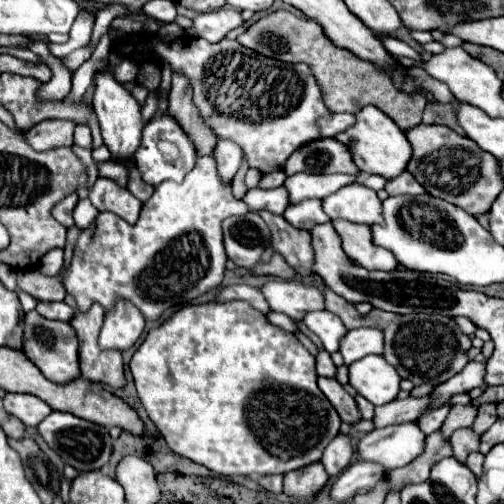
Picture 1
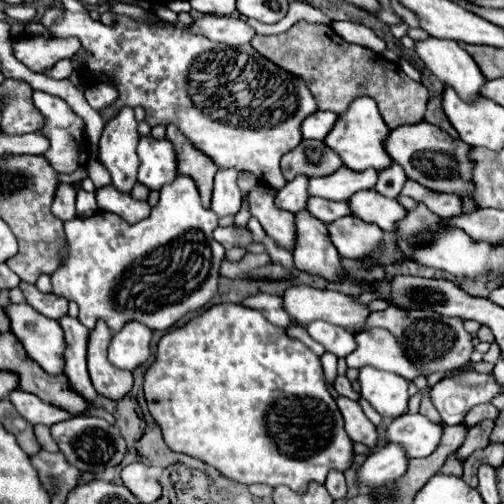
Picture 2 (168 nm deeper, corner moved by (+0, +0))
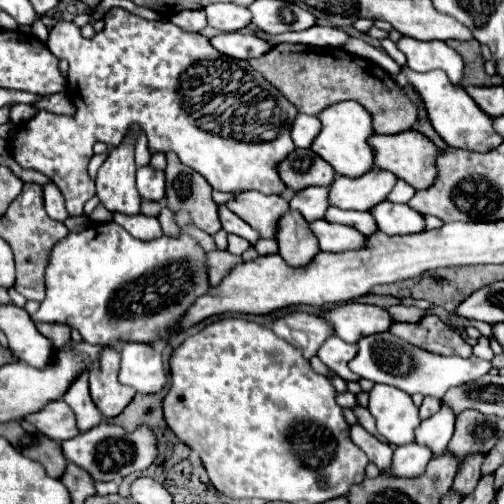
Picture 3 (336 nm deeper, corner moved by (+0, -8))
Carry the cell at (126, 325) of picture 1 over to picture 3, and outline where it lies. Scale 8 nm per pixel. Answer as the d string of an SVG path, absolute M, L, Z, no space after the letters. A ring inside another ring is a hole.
M141 342L123 344L119 382L135 388L139 394L161 392L167 384L167 372L159 348Z

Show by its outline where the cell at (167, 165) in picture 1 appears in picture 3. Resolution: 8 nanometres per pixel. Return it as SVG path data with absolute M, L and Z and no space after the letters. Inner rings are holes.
M143 166L137 170L137 190L143 200L159 202L165 196L165 174L153 170L151 166Z

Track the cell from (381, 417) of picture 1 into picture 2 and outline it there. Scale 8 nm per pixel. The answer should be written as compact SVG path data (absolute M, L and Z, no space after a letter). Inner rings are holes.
M463 372L437 382L431 388L429 398L443 416L445 424L461 424L473 406L489 402L499 392L503 390L495 382L493 374Z

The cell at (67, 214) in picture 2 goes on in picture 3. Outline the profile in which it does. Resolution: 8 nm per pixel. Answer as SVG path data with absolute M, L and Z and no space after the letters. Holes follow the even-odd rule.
M45 184L43 186L43 200L45 200L47 214L53 220L63 222L69 216L67 210L65 210L65 204L63 204L63 196L61 196L61 192L59 192L59 188L55 184Z

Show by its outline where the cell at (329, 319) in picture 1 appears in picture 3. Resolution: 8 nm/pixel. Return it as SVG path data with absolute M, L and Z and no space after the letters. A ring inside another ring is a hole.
M329 336L323 342L323 346L319 348L317 356L321 358L323 364L327 364L343 380L353 380L353 382L361 380L361 376L351 372L347 366L353 360L353 356L357 356L357 344L349 344L345 340L341 340L339 336Z

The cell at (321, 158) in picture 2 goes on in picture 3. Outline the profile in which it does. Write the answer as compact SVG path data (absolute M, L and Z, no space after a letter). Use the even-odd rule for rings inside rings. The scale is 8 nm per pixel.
M299 148L277 164L277 172L283 184L295 192L309 186L329 186L335 178L335 170L329 168L325 160L321 160L313 150Z

